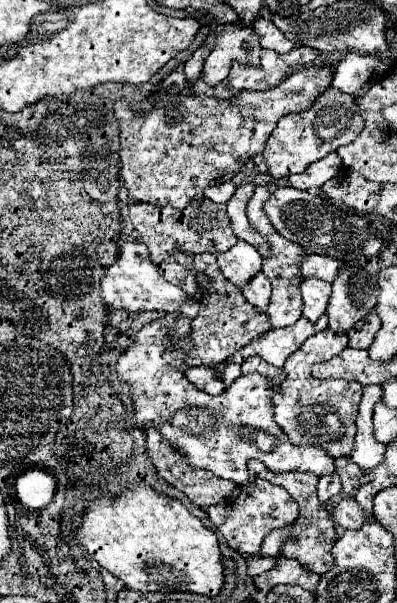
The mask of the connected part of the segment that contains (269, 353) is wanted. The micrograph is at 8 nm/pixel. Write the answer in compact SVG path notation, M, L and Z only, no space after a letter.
M320 317L316 323L310 323L308 319L300 319L290 327L274 329L268 335L254 339L250 345L236 351L230 361L232 363L244 363L244 359L252 355L260 355L264 361L268 361L274 367L282 367L290 353L294 353L308 337L324 331L328 327L328 317Z

